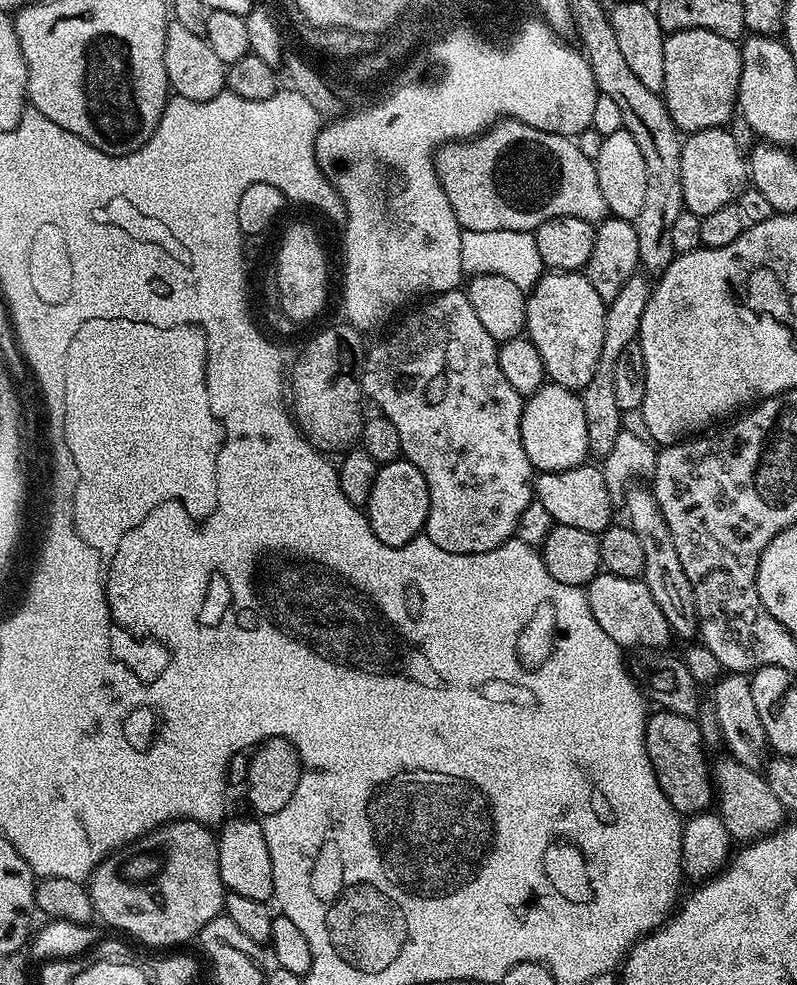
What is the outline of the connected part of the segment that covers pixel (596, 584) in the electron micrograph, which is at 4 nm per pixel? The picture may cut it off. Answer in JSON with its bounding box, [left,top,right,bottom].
[586,570,674,650]

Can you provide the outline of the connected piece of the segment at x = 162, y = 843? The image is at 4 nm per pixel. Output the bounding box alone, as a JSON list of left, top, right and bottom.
[86,820,226,944]

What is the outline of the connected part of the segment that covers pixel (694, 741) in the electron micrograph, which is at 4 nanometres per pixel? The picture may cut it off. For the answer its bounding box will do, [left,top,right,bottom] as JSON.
[646,710,714,814]

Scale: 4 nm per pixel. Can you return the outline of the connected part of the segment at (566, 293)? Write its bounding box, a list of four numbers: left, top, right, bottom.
[526,271,606,393]

